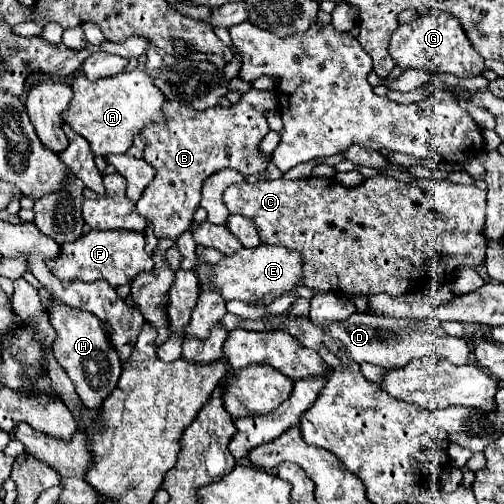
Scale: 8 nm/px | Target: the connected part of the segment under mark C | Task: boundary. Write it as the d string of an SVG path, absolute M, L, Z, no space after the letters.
M308 177L308 179L296 179L296 181L286 181L286 179L276 179L276 181L258 181L258 183L234 183L224 191L224 203L230 213L238 213L250 221L254 221L260 241L264 245L282 245L286 249L298 251L304 263L302 271L302 285L312 289L314 293L340 293L346 297L354 295L376 295L376 293L388 293L392 297L404 295L404 293L414 293L414 291L428 291L428 289L438 289L456 277L458 269L462 267L480 267L486 261L486 241L480 237L480 225L484 223L484 209L486 209L486 191L476 187L476 185L462 185L462 183L452 183L446 179L412 179L412 183L396 181L394 177L370 177L362 181L356 187L344 187L338 183L334 177Z

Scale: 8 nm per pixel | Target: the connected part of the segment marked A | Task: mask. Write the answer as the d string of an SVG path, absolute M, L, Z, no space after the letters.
M140 69L126 71L114 77L104 77L98 81L90 81L88 77L78 75L70 89L74 95L64 113L64 123L90 143L94 155L126 153L132 147L134 135L140 133L144 125L152 121L164 121L164 95Z

